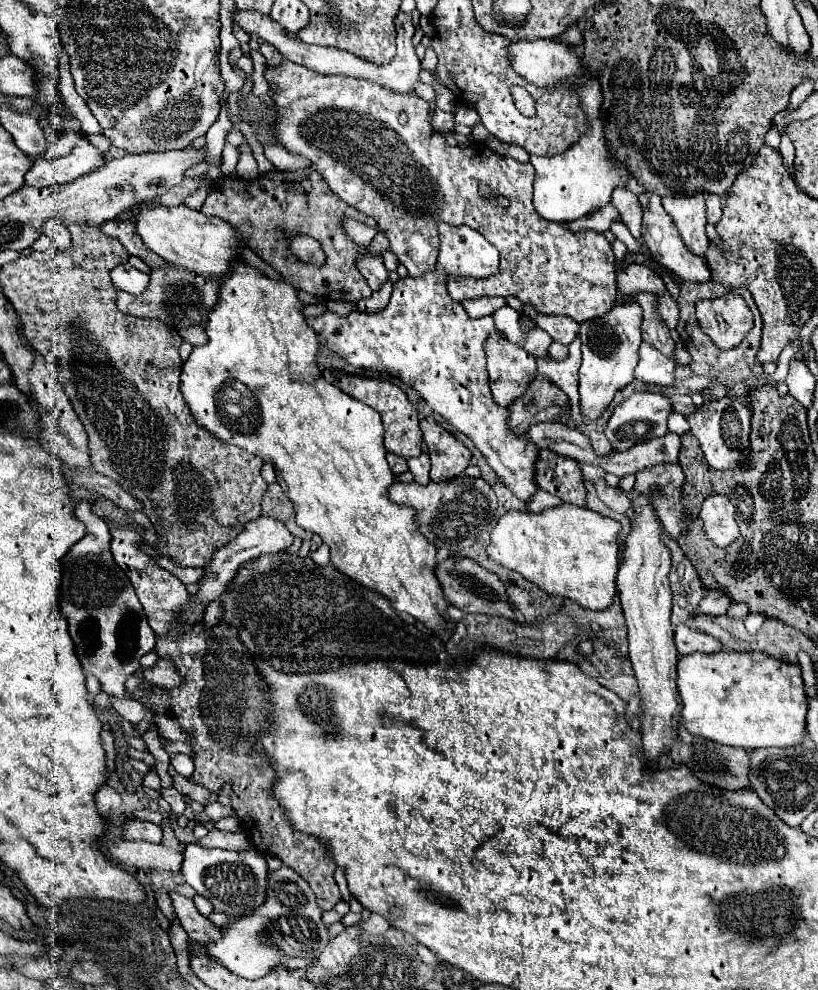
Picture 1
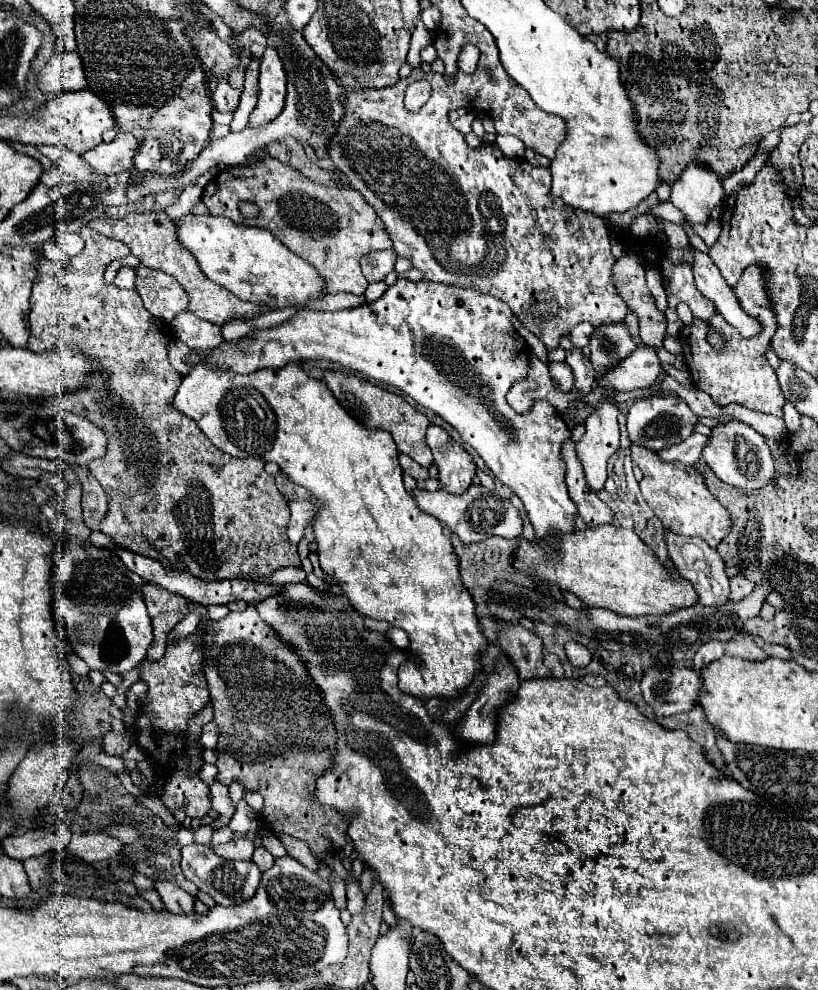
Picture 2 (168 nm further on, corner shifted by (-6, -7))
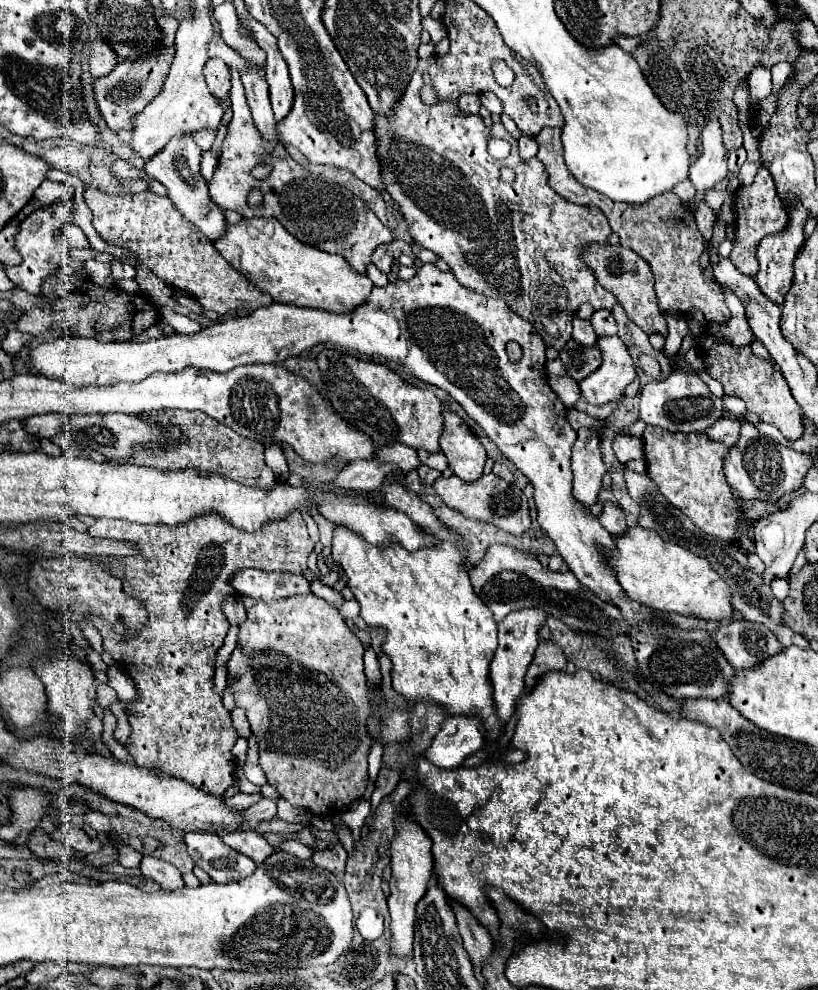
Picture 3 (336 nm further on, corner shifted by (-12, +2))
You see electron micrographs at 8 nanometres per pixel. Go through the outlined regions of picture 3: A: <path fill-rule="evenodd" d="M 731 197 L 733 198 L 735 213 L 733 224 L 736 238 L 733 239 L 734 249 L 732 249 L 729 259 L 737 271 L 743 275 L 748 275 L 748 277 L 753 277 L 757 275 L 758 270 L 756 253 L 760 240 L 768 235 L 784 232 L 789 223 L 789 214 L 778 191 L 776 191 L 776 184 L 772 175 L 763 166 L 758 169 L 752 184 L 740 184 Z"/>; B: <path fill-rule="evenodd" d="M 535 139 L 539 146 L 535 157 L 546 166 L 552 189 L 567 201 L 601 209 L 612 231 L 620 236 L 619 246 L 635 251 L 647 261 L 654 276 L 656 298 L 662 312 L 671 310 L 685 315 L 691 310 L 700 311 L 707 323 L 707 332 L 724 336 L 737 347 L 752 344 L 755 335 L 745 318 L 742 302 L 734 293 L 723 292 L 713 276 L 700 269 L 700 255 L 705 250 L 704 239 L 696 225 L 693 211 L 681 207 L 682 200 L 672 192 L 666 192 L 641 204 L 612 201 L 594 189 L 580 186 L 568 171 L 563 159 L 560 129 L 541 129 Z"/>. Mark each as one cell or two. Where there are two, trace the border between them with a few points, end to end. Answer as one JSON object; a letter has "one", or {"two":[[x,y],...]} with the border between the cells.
{"A":"one","B":{"two":[[724,292],[724,301],[729,312],[728,319],[724,323],[710,321],[707,324]]}}

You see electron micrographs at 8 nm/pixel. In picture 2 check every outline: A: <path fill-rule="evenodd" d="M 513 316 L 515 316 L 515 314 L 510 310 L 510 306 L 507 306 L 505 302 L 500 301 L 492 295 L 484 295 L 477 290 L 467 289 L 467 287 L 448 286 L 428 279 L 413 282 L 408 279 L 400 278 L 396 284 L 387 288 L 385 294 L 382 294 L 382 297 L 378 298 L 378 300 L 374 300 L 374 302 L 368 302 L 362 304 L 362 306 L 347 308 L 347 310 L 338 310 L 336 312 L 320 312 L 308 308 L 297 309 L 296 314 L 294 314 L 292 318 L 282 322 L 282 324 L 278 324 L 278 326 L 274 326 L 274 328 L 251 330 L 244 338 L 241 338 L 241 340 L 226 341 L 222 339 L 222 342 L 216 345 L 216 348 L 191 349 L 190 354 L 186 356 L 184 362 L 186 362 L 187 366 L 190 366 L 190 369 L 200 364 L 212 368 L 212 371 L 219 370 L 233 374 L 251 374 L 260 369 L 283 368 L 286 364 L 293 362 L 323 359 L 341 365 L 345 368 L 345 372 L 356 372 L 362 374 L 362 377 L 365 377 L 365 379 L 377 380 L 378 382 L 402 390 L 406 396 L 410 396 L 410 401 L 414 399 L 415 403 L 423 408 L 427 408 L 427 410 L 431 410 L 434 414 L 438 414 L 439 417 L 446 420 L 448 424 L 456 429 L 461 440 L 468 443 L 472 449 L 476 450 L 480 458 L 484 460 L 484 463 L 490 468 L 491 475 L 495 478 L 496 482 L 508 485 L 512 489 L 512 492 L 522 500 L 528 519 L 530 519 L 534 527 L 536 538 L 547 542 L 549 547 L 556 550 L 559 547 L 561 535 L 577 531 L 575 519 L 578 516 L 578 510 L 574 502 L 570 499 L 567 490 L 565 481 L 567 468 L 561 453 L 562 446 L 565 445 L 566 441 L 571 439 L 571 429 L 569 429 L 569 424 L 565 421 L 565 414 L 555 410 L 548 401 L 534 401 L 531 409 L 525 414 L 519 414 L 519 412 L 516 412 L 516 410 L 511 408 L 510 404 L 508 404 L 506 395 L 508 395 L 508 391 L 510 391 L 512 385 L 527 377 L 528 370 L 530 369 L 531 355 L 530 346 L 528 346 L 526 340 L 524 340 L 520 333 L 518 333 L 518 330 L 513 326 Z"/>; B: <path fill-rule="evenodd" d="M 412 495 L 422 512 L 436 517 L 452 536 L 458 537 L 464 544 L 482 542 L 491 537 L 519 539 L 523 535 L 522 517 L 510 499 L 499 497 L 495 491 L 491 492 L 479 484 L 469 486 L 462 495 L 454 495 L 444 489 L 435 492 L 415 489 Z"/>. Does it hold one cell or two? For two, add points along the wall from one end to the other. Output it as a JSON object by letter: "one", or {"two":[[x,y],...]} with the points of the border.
{"A":"one","B":"one"}

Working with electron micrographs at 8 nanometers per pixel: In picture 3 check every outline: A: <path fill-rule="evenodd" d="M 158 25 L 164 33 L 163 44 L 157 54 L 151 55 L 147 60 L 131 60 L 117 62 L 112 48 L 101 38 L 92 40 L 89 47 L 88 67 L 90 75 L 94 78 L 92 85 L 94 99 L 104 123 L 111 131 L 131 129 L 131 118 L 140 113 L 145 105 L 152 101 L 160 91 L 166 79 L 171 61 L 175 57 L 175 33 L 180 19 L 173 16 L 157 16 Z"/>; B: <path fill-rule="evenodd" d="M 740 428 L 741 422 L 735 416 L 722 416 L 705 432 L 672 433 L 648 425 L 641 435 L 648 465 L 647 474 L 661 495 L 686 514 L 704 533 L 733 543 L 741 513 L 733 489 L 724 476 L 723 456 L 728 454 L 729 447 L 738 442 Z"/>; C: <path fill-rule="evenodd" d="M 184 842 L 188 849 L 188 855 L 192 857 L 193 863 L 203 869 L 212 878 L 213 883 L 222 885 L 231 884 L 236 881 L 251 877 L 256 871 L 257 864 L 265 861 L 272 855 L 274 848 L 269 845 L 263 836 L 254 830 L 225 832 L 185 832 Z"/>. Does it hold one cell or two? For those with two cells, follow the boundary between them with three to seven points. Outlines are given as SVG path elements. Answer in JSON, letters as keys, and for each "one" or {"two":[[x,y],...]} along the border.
{"A":{"two":[[118,63],[106,74],[94,79]]},"B":{"two":[[705,432],[704,434],[708,438],[718,440],[728,448]]},"C":{"two":[[219,833],[218,835],[224,842],[235,850],[249,856],[256,864]]}}

